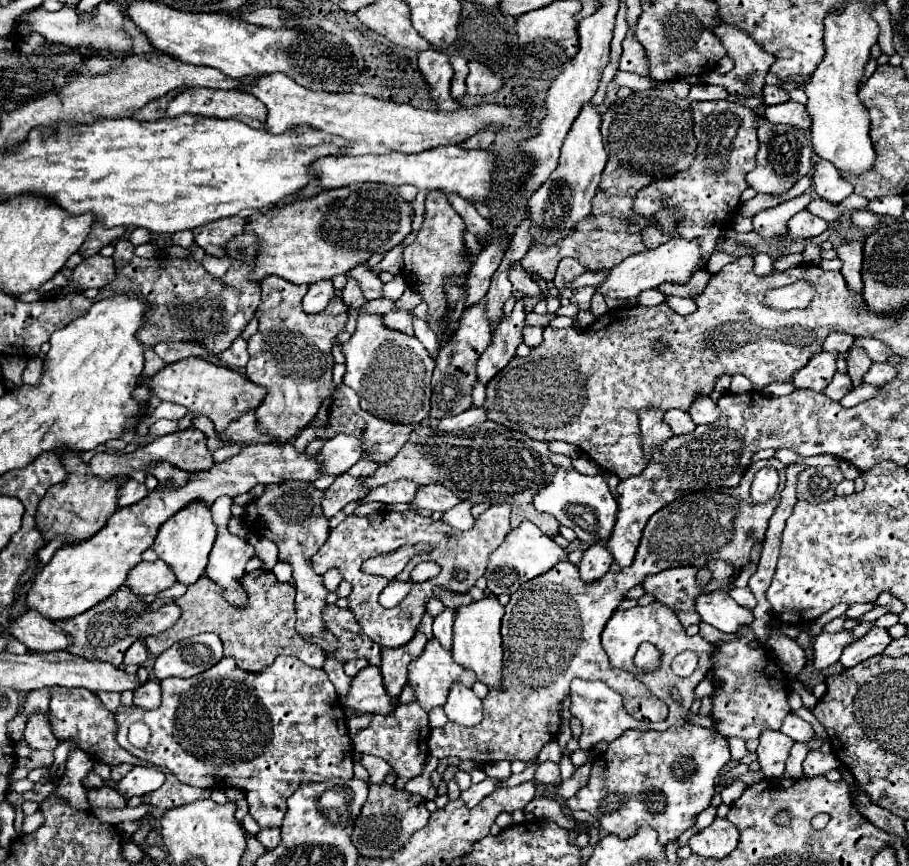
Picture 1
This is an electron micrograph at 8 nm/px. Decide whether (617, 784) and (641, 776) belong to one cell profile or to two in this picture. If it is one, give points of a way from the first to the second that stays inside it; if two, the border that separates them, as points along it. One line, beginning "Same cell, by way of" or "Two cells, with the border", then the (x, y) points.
Same cell, by way of (631, 787)

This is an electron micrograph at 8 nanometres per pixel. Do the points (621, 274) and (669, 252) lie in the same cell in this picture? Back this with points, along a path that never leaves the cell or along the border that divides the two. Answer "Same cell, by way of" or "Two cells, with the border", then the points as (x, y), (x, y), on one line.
Same cell, by way of (637, 271)

